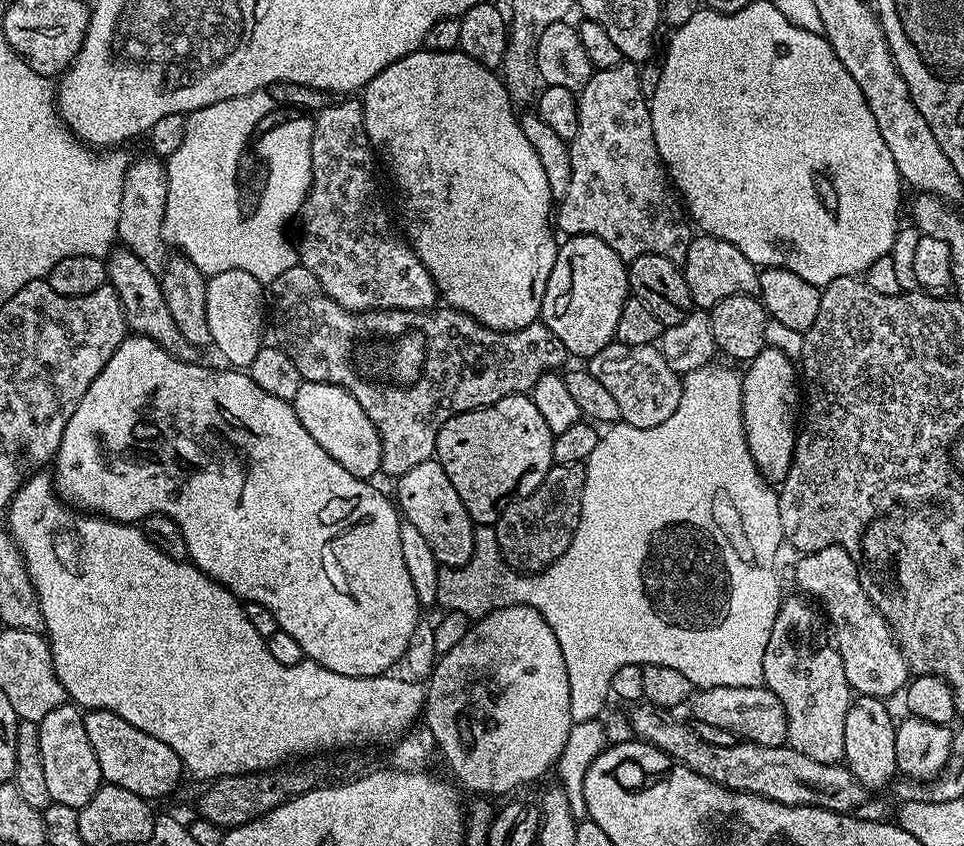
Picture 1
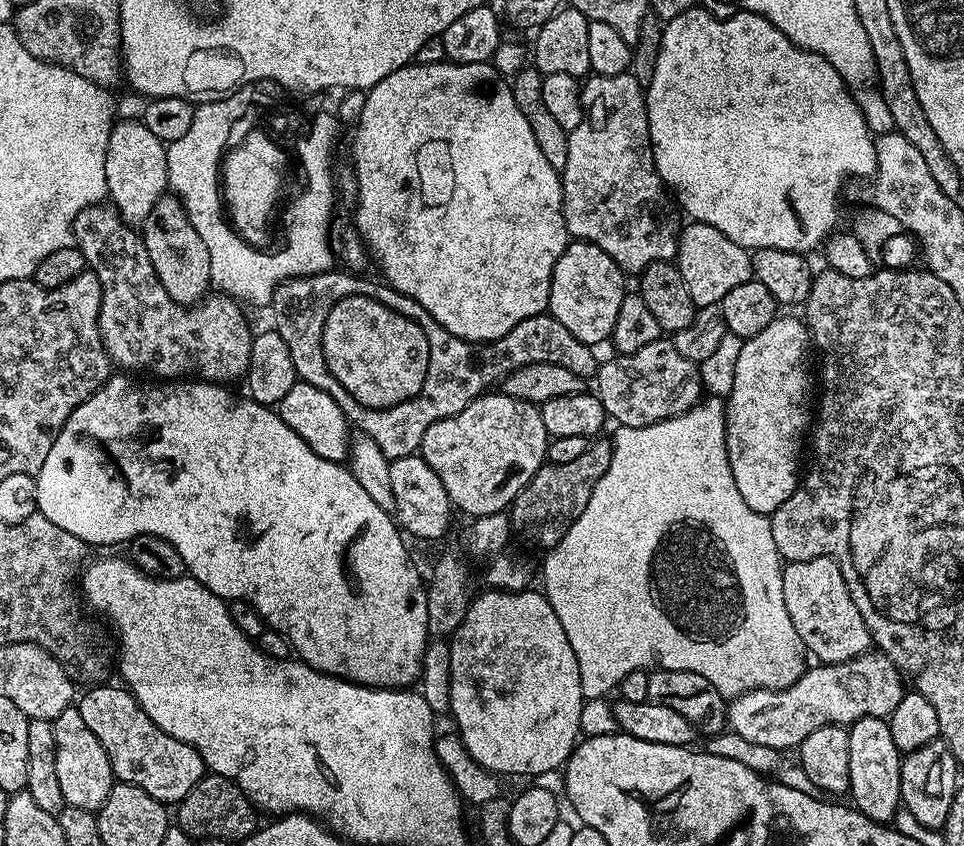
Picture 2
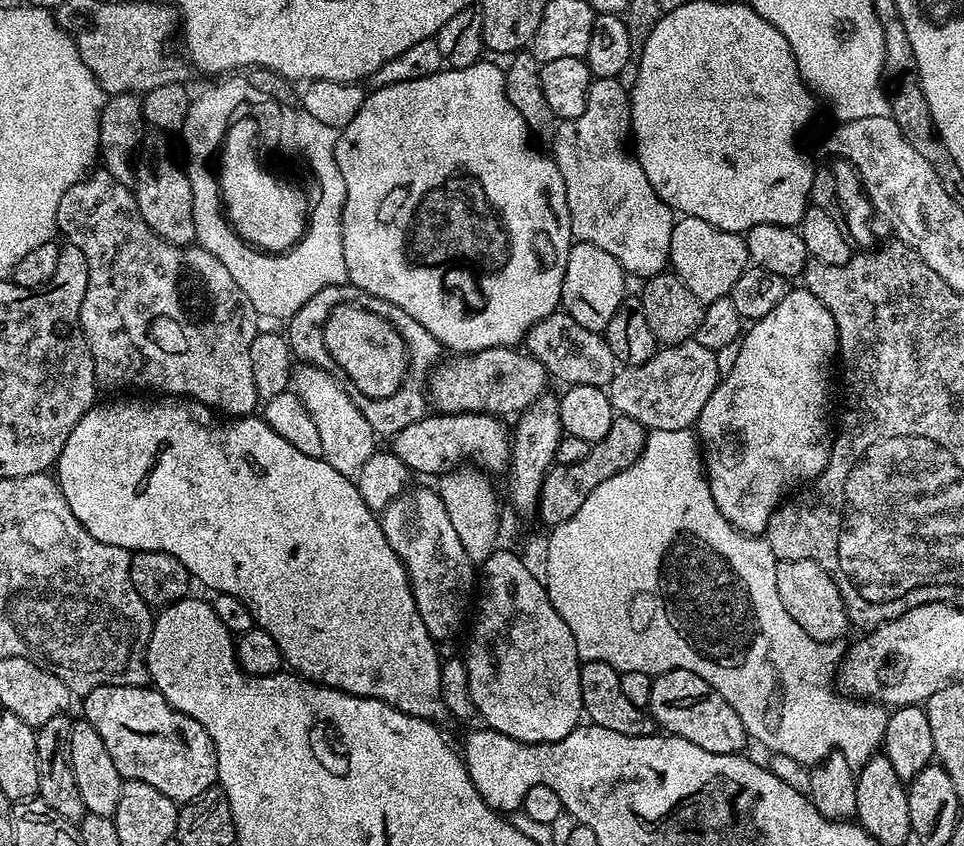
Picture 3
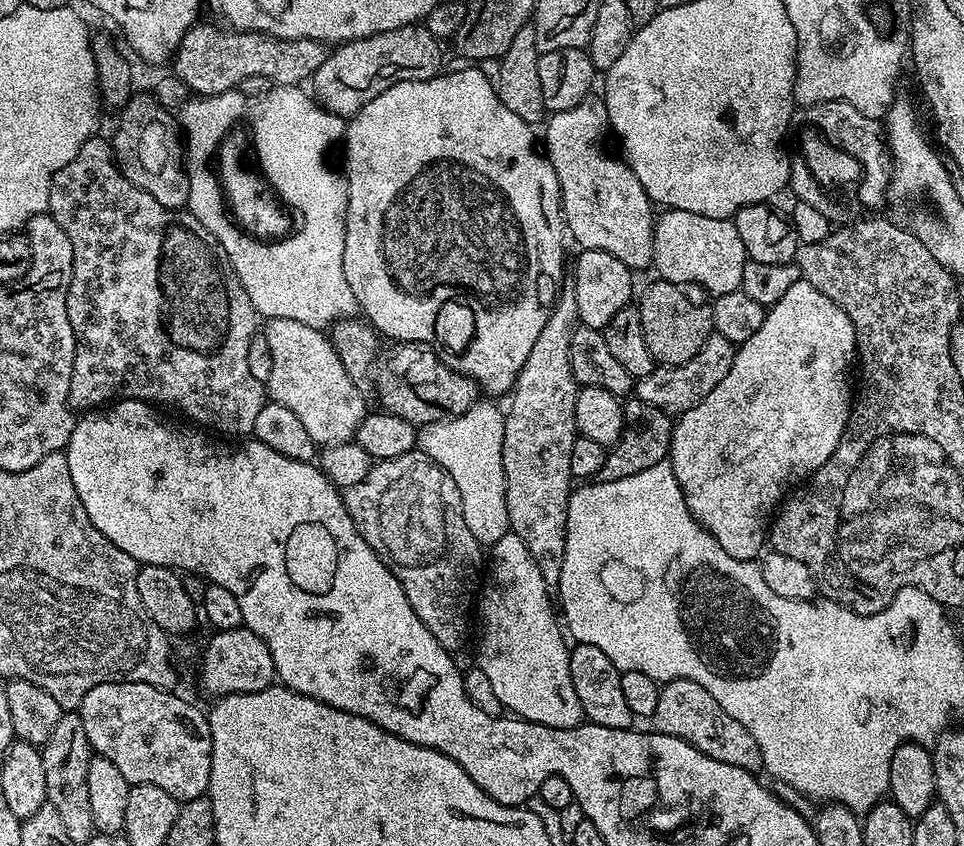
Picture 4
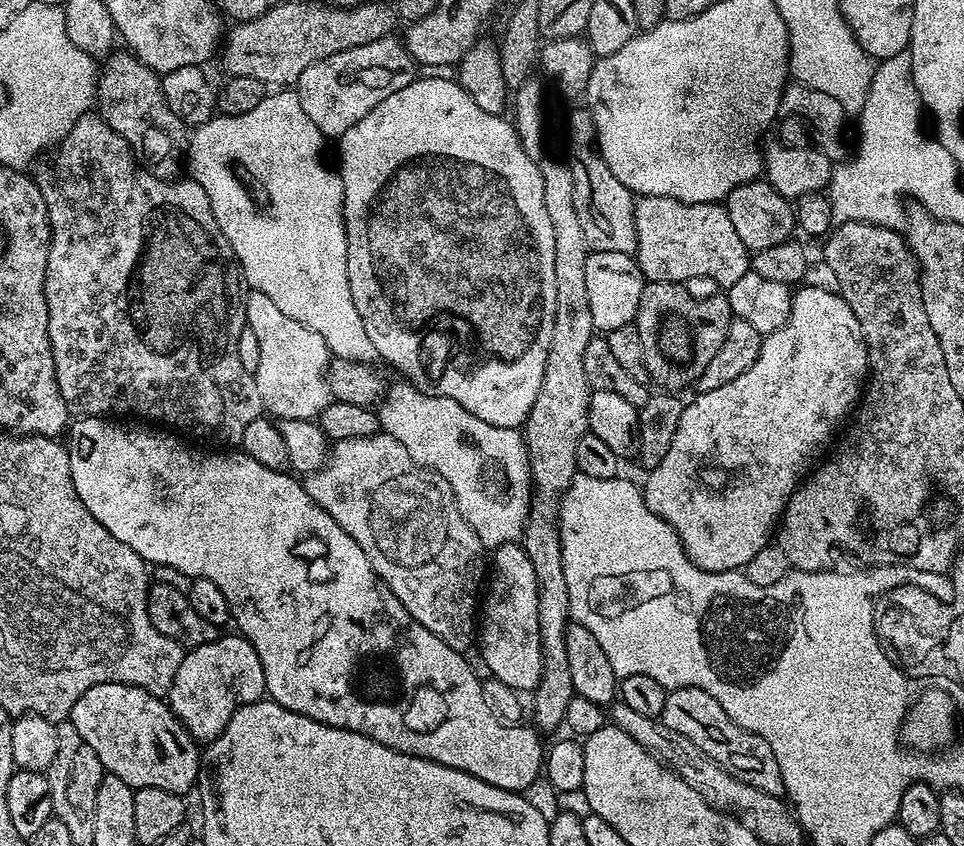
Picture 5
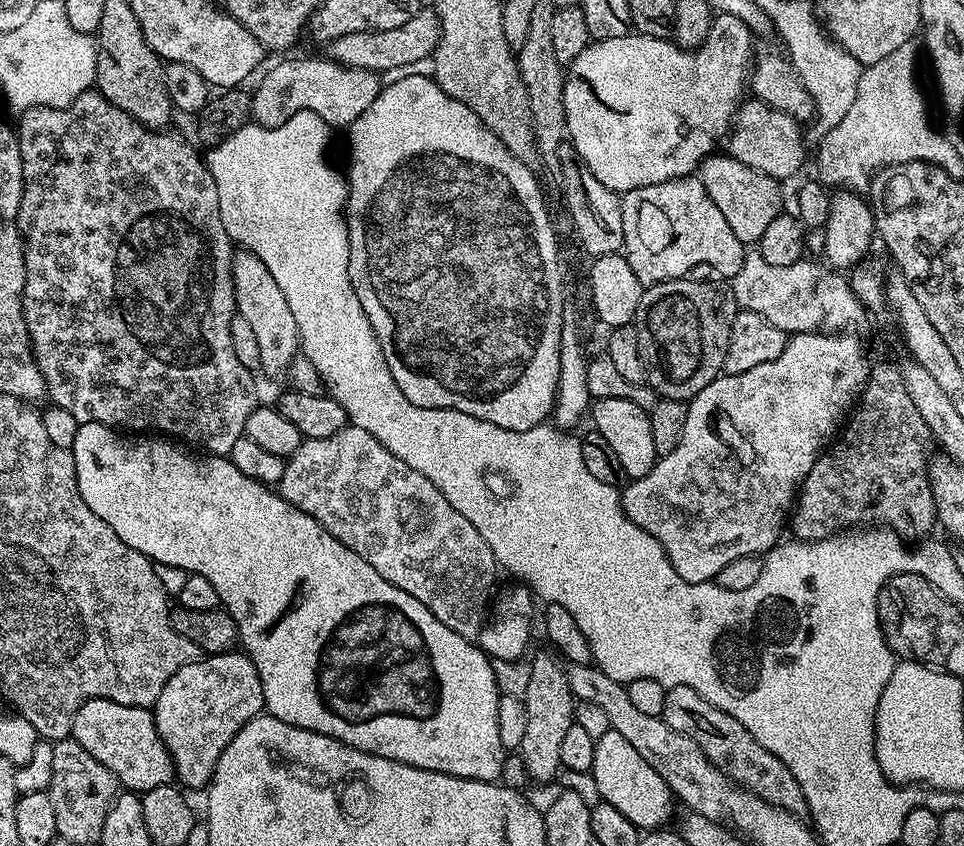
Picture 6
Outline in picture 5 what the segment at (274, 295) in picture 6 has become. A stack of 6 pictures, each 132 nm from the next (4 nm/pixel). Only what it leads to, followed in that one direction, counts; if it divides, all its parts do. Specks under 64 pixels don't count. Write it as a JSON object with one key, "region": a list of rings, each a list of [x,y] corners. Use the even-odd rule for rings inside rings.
{"region":[[[255,290],[247,293],[244,319],[246,327],[254,330],[258,338],[258,370],[254,375],[258,394],[264,403],[264,412],[279,421],[290,418],[316,420],[334,399],[328,385],[330,353],[326,342],[322,342],[322,334],[282,314],[272,299]]]}

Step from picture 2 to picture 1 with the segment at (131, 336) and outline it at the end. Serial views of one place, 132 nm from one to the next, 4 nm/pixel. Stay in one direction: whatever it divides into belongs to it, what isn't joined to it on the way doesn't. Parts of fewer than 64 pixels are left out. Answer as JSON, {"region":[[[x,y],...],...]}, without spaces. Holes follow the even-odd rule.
{"region":[[[120,246],[107,257],[108,283],[114,286],[118,298],[122,302],[124,319],[128,321],[129,329],[137,336],[145,336],[158,342],[160,348],[171,352],[174,356],[183,357],[184,351],[189,351],[190,345],[186,338],[174,326],[174,318],[170,318],[170,310],[166,310],[166,298],[160,289],[157,273],[146,270],[142,262],[127,248]]]}

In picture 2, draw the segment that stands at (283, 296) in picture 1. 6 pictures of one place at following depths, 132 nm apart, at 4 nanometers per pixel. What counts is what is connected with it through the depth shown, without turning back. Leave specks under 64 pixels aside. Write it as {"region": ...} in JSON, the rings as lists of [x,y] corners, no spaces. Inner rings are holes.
{"region":[[[348,270],[336,271],[319,272],[316,276],[297,276],[295,280],[279,284],[272,295],[270,305],[270,311],[276,315],[274,330],[290,349],[290,358],[294,358],[297,377],[305,380],[307,384],[318,386],[318,390],[326,390],[326,394],[330,394],[330,398],[338,402],[338,406],[348,417],[349,425],[356,427],[357,424],[361,428],[360,432],[372,439],[389,461],[413,455],[420,447],[422,434],[426,434],[426,430],[434,422],[466,410],[469,402],[485,395],[495,385],[492,384],[495,380],[496,383],[503,381],[504,377],[522,366],[554,362],[554,366],[566,366],[566,370],[572,371],[573,374],[585,378],[595,377],[598,359],[596,360],[595,354],[592,353],[595,352],[593,345],[578,342],[578,338],[574,338],[574,334],[570,334],[570,330],[566,330],[566,326],[562,326],[562,322],[558,322],[551,314],[526,318],[518,322],[514,330],[497,340],[473,342],[450,334],[450,330],[446,330],[441,324],[434,322],[434,318],[430,318],[430,314],[420,303],[395,292],[387,283],[376,284],[368,280],[359,280],[356,277],[359,275]],[[356,292],[368,292],[406,316],[412,316],[420,322],[430,322],[430,326],[426,328],[426,332],[434,340],[434,348],[430,348],[430,380],[426,382],[422,394],[416,400],[406,402],[404,396],[404,402],[400,402],[394,410],[388,412],[374,414],[362,410],[358,404],[352,404],[352,398],[344,394],[344,390],[330,378],[320,358],[318,342],[322,342],[320,328],[326,318],[326,312],[334,304],[342,302],[342,298],[355,298]]]}

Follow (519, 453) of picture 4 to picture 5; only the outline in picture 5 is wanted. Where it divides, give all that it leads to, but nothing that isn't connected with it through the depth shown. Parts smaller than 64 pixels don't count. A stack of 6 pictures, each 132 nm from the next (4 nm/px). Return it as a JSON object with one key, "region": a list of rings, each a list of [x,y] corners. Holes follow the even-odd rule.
{"region":[[[530,78],[515,89],[514,127],[522,150],[536,163],[542,174],[542,199],[546,206],[546,214],[550,217],[550,227],[554,229],[554,334],[550,334],[550,350],[546,354],[546,366],[542,374],[542,387],[538,390],[538,398],[534,398],[534,406],[530,410],[528,420],[522,425],[524,445],[528,451],[528,465],[532,475],[530,507],[524,521],[522,543],[530,562],[534,565],[534,578],[538,578],[538,634],[542,646],[542,670],[540,681],[536,683],[530,699],[530,720],[541,733],[552,732],[565,723],[568,707],[574,699],[570,682],[570,661],[566,658],[566,630],[570,623],[568,607],[570,606],[570,590],[566,587],[566,570],[562,566],[562,542],[560,541],[560,499],[570,482],[578,474],[574,453],[578,451],[578,438],[588,431],[588,407],[593,391],[586,382],[586,370],[582,367],[582,357],[586,354],[586,345],[594,334],[590,322],[590,302],[586,295],[586,258],[589,254],[586,234],[582,234],[582,222],[578,219],[578,210],[574,210],[574,174],[567,163],[556,156],[548,156],[548,148],[544,145],[544,88],[539,79]]]}

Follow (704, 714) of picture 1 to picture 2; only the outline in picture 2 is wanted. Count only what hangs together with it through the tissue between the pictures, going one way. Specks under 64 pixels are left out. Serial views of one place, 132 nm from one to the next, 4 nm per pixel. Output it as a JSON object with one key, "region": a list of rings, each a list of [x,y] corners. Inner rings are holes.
{"region":[[[869,650],[864,655],[856,656],[841,664],[817,663],[815,667],[805,670],[788,688],[759,688],[731,697],[727,701],[727,727],[749,742],[781,750],[790,750],[788,748],[796,750],[807,736],[814,734],[814,730],[827,724],[851,726],[858,718],[891,716],[894,706],[898,706],[906,691],[905,685],[900,685],[902,673],[895,662],[876,650]]]}

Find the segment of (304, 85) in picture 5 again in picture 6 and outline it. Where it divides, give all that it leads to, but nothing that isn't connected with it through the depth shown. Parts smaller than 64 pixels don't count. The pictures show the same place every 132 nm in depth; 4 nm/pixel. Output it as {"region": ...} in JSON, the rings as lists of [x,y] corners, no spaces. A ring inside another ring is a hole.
{"region":[[[304,56],[301,60],[284,60],[276,64],[260,80],[256,92],[251,93],[251,119],[264,128],[282,126],[294,114],[310,111],[318,114],[329,129],[347,129],[378,98],[382,87],[379,75],[362,68],[347,68],[320,56]]]}

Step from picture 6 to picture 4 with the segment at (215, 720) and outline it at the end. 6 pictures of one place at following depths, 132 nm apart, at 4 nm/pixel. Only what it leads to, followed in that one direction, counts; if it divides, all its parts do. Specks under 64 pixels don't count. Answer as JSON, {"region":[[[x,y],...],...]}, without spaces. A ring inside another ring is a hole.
{"region":[[[241,626],[234,630],[213,631],[211,635],[200,660],[200,684],[212,698],[266,690],[277,683],[274,658],[258,634]]]}

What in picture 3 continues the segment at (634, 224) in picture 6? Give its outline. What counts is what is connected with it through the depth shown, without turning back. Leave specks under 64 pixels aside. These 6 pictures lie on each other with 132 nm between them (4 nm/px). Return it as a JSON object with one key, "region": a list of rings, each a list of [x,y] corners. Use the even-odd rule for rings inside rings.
{"region":[[[680,216],[670,234],[668,262],[690,294],[702,302],[717,300],[731,293],[734,282],[738,282],[744,269],[749,267],[748,242],[739,232],[718,230],[718,226],[702,222],[702,218]]]}

